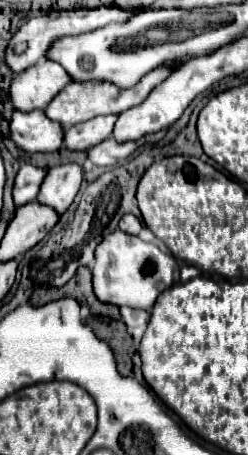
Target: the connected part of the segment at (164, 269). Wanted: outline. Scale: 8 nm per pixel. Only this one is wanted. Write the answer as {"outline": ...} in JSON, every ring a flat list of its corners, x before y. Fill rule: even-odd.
{"outline":[[113,231,107,235,95,251,95,267,93,267,93,289,99,301,111,305,129,305,137,309,151,311,155,299,179,283,179,267,171,253,161,251,155,243,147,243,139,237,127,235,123,231]]}

